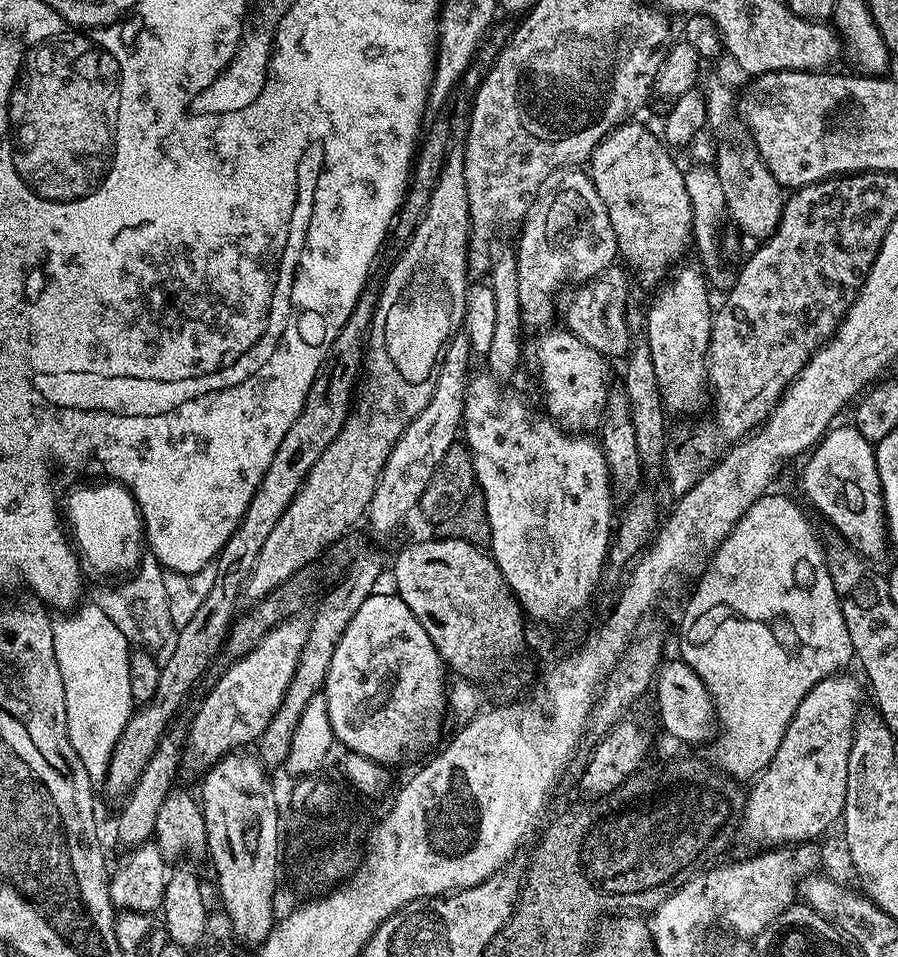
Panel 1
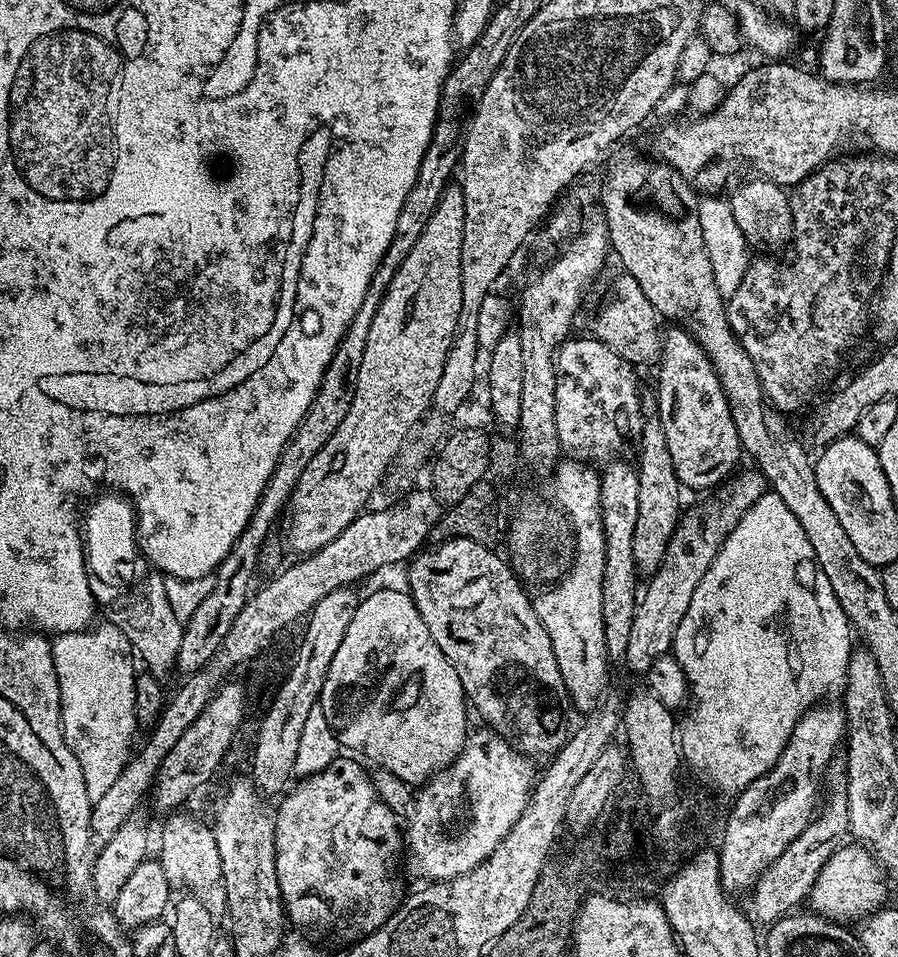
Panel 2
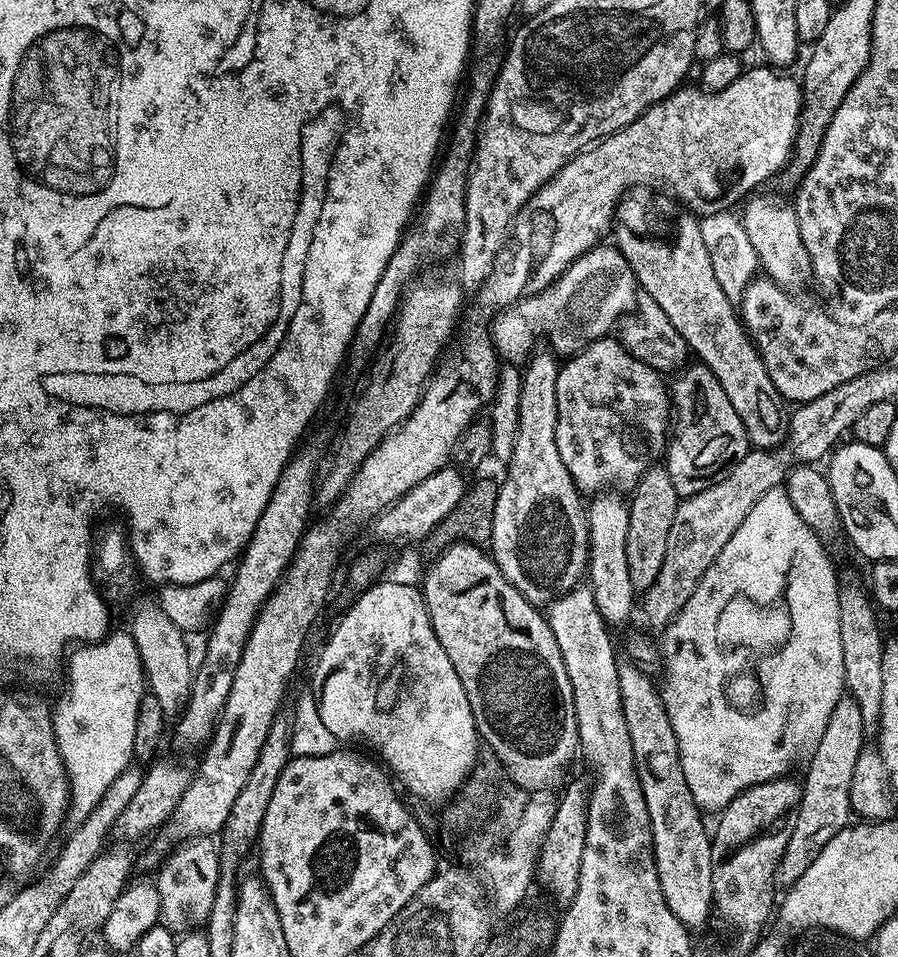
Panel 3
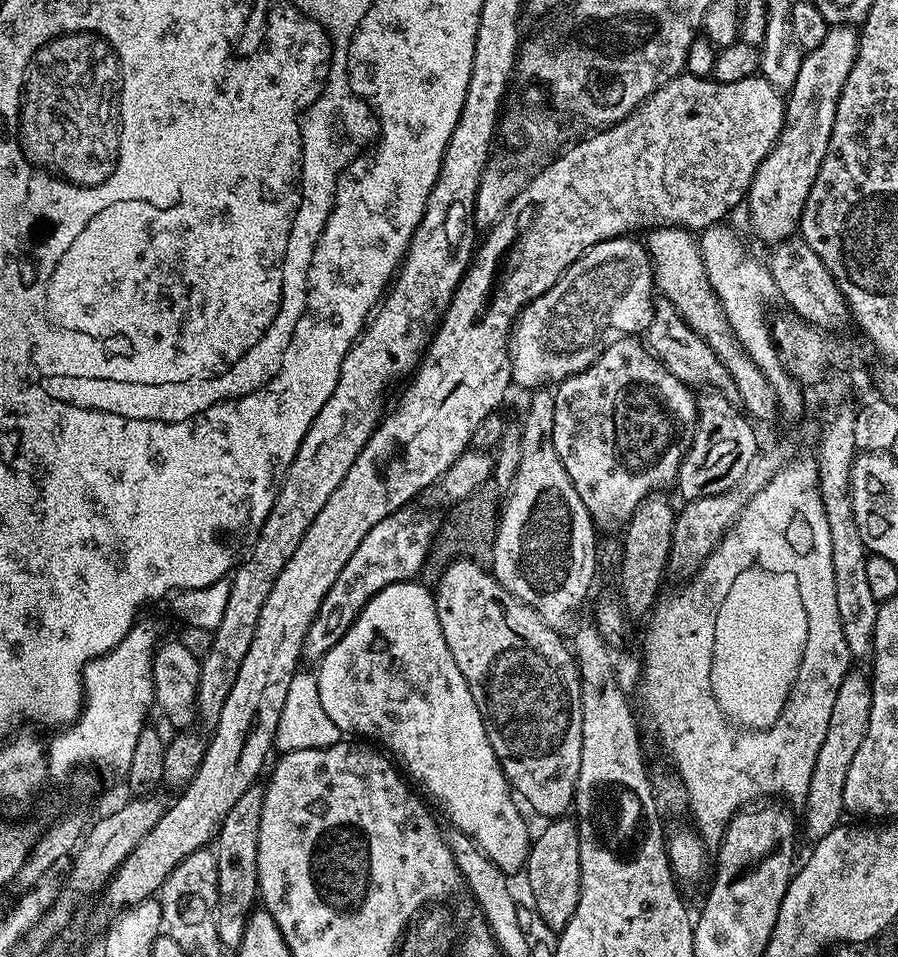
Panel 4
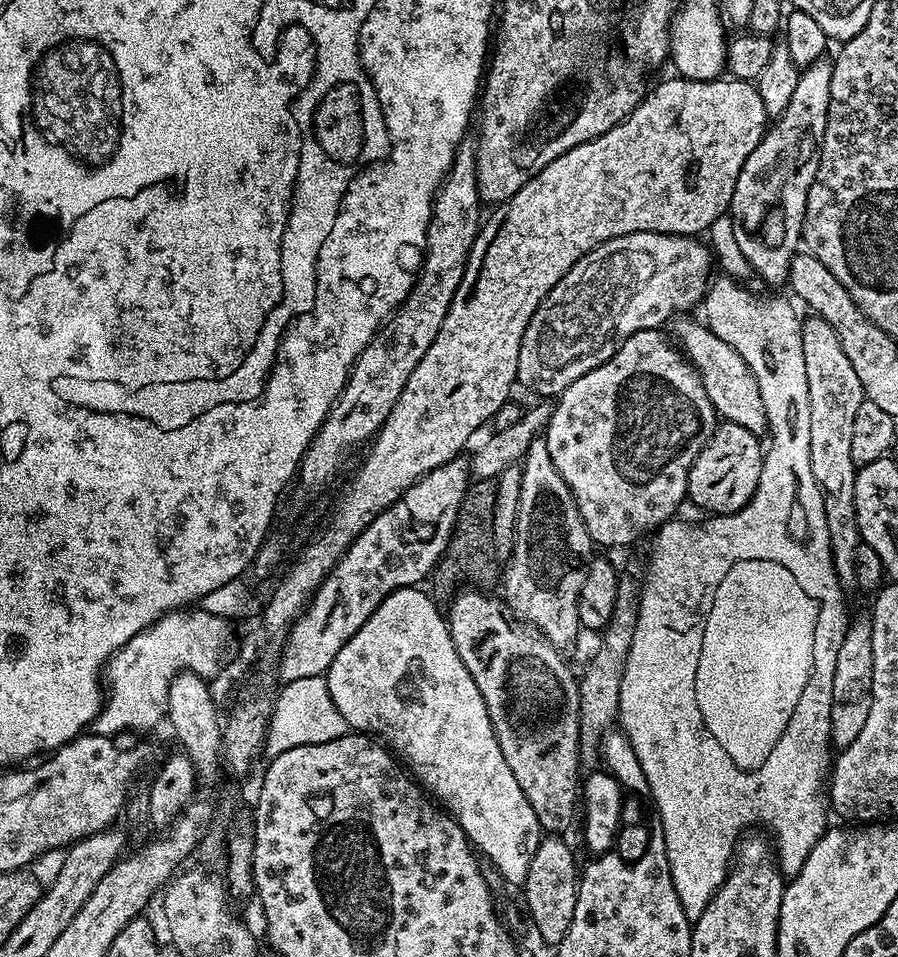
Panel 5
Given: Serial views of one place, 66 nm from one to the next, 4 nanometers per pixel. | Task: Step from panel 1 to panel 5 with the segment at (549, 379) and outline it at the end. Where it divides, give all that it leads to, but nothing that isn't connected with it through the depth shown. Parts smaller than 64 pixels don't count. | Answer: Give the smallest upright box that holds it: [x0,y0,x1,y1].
[542,328,718,548]

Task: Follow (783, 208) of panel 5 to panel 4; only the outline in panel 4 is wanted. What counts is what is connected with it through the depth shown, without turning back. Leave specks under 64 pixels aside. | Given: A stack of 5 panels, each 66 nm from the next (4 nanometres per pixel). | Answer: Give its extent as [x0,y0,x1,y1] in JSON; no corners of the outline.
[746,26,860,242]

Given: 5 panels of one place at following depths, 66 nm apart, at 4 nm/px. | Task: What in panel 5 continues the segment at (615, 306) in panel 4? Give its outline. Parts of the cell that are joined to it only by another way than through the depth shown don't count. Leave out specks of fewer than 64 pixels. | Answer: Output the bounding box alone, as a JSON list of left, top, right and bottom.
[516,232,713,398]

